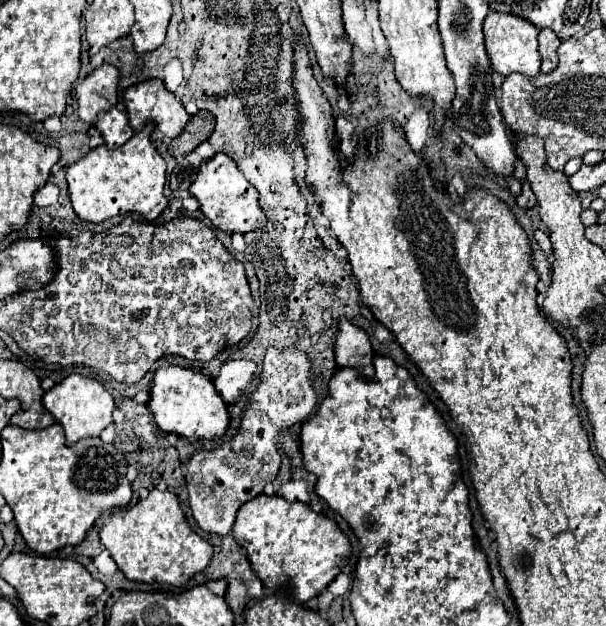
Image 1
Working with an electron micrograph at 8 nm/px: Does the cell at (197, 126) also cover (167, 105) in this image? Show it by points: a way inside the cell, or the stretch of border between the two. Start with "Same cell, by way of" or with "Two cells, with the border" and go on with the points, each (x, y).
Two cells, with the border (169, 152), (168, 147), (169, 144), (172, 142), (172, 139), (175, 139), (178, 135), (182, 134), (184, 127), (188, 124), (188, 121), (191, 117)

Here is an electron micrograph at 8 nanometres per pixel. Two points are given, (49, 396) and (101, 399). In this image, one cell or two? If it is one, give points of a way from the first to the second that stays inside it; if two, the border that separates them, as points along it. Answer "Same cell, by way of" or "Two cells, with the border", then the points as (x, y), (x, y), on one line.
Same cell, by way of (75, 398)

